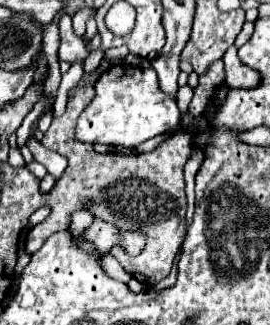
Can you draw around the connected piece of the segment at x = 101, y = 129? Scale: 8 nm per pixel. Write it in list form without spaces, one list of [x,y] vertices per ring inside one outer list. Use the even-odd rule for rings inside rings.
[[[113,65],[99,77],[95,97],[79,115],[75,135],[85,143],[105,143],[133,149],[155,135],[167,133],[177,123],[177,103],[161,93],[157,75],[151,67]]]

